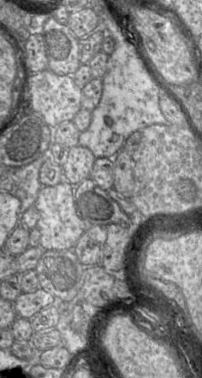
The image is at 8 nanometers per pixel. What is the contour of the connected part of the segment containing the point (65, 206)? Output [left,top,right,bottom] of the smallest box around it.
[34,180,88,250]

